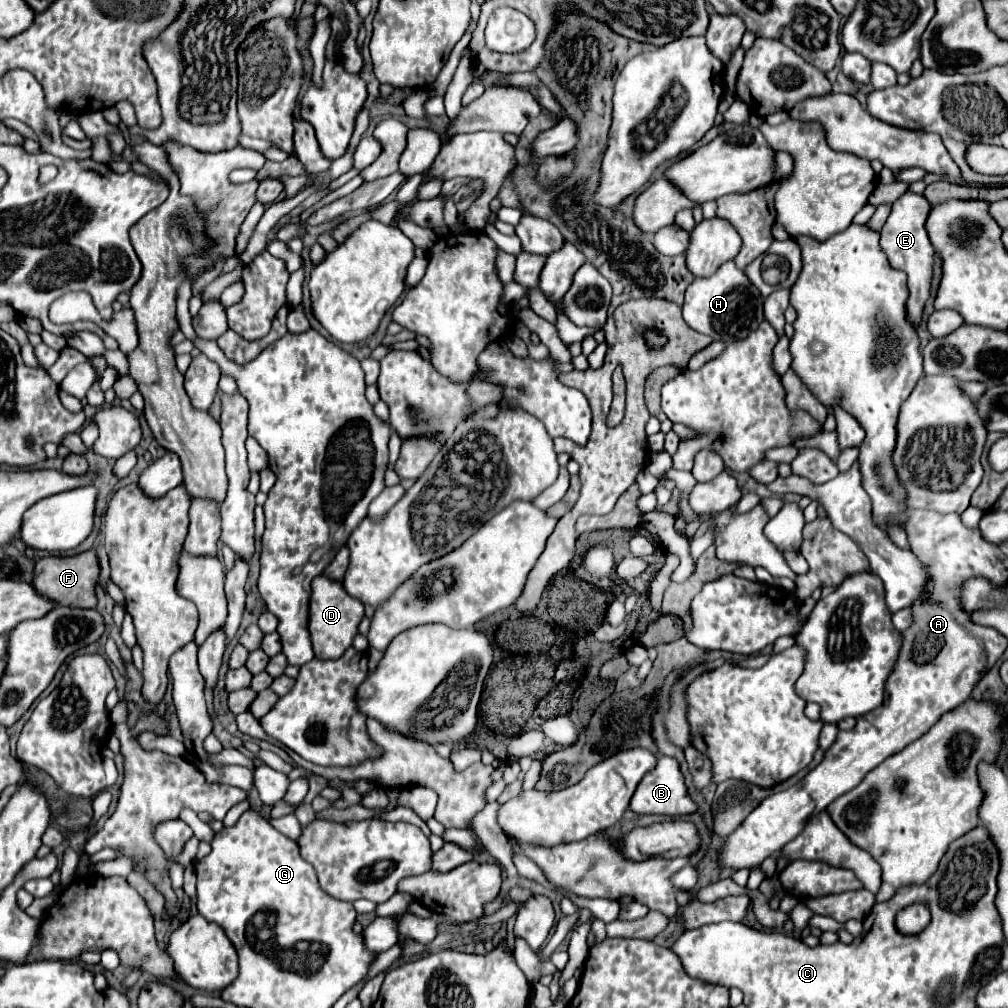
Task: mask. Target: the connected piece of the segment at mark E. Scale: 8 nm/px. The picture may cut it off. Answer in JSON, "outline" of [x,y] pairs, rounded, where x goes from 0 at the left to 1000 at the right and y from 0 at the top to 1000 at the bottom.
{"outline":[[[898,190],[890,200],[886,200],[884,212],[882,212],[878,224],[874,226],[874,240],[872,240],[874,248],[880,252],[882,264],[888,266],[888,268],[896,268],[900,272],[902,296],[900,296],[900,302],[898,302],[898,312],[902,315],[902,319],[906,321],[906,325],[912,325],[916,304],[922,296],[924,278],[926,278],[928,246],[922,240],[922,234],[920,234],[920,228],[918,228],[918,218],[922,214],[922,208],[924,208],[924,204],[918,198],[918,194]]]}

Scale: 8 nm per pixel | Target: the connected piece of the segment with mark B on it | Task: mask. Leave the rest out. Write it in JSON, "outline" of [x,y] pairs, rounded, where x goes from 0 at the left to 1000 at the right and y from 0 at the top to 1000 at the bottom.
{"outline":[[[656,750],[652,760],[634,776],[624,802],[630,808],[680,810],[691,804],[691,798],[682,790],[678,768],[668,752]]]}

